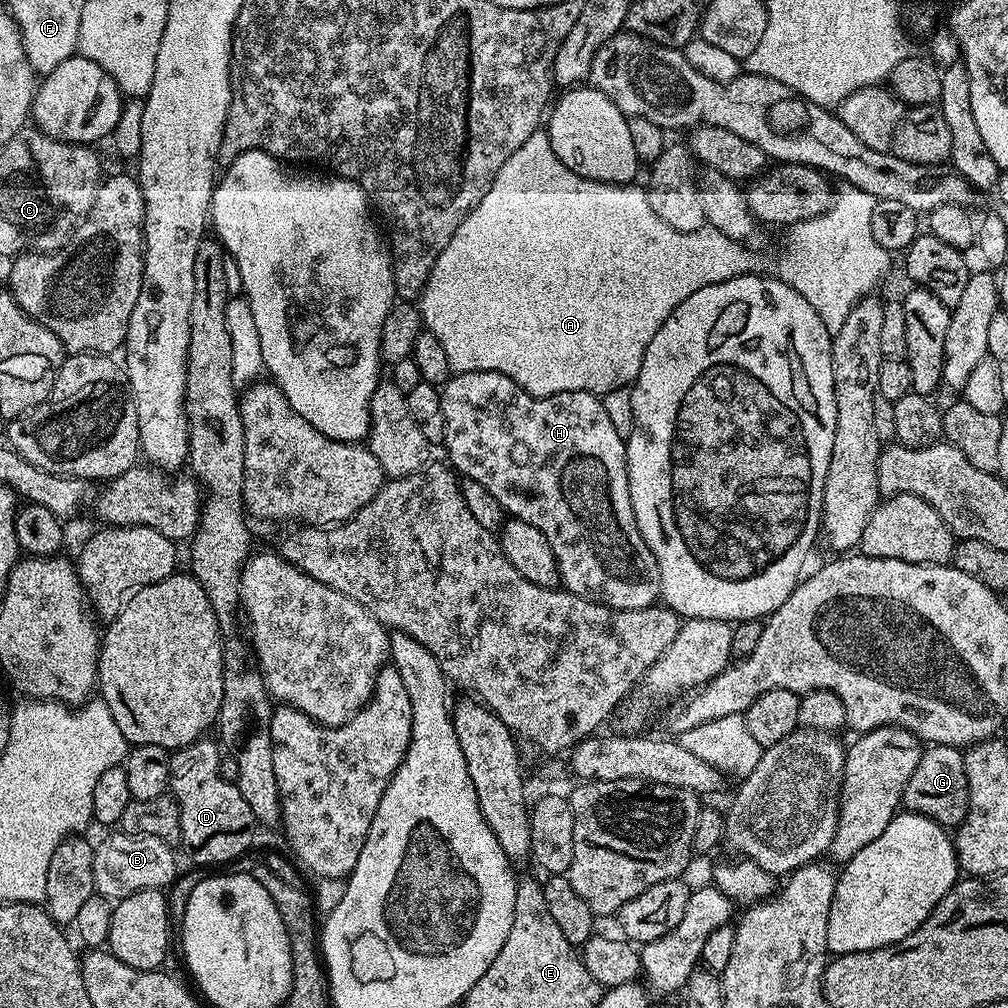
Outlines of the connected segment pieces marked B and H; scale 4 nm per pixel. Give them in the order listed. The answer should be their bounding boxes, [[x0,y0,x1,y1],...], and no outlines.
[[94,836,176,901],[440,370,660,610]]

